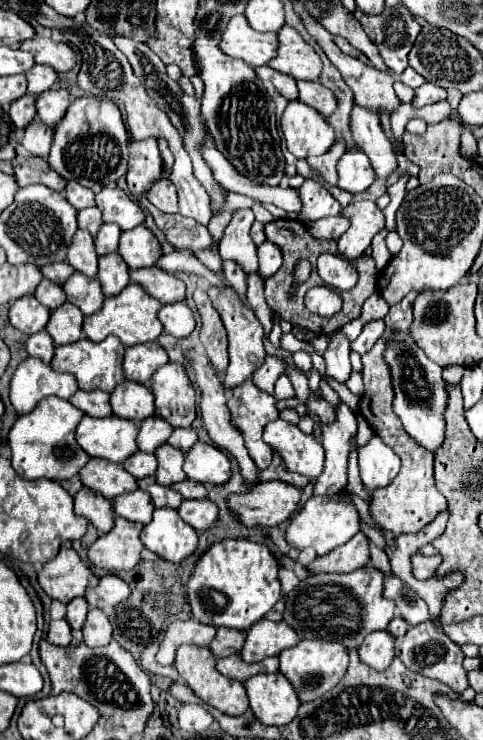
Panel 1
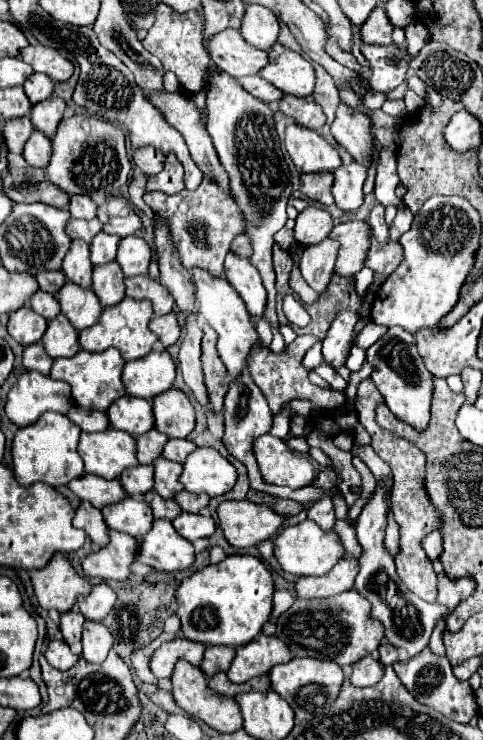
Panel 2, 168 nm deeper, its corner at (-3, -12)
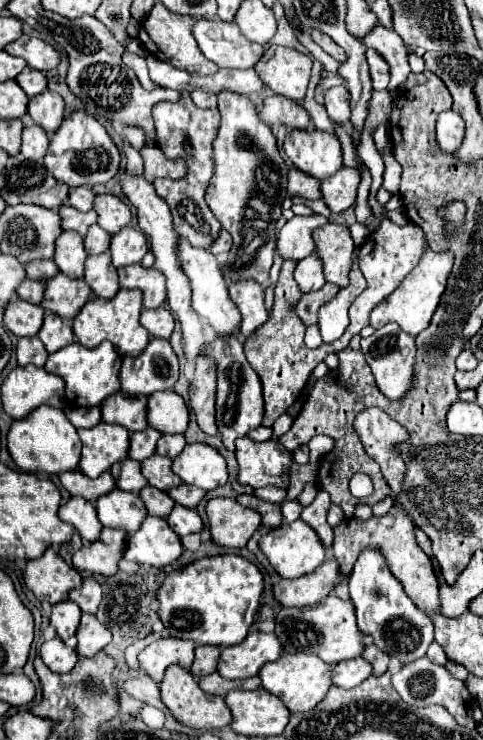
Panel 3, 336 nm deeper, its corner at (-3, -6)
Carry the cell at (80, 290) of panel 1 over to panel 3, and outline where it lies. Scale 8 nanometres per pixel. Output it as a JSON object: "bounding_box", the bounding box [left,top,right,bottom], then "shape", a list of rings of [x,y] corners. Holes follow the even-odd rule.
{"bounding_box":[43,274,91,320],"shape":[[[57,274],[45,284],[43,308],[59,314],[63,320],[73,320],[89,298],[91,288],[85,280],[73,280],[65,274]]]}

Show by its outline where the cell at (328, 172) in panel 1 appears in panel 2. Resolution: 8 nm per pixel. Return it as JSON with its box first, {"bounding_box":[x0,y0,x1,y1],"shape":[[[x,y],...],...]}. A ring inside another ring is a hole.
{"bounding_box":[299,172,333,206],"shape":[[[331,172],[301,174],[299,192],[305,194],[309,200],[315,200],[315,202],[321,202],[325,206],[331,206],[333,204],[331,184],[333,184],[333,174]]]}

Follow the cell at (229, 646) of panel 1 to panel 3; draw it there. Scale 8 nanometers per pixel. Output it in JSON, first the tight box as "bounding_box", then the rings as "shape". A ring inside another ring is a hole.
{"bounding_box":[191,646,221,680],"shape":[[[197,646],[195,650],[195,662],[191,666],[193,676],[199,680],[207,674],[213,674],[219,666],[219,656],[221,656],[221,648],[219,646]]]}

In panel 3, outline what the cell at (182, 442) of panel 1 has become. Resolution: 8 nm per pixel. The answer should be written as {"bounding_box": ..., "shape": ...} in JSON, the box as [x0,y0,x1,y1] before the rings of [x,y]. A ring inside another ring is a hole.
{"bounding_box":[157,434,185,458],"shape":[[[163,434],[157,442],[157,454],[161,456],[169,456],[169,458],[175,458],[183,452],[185,448],[185,436],[183,434]]]}

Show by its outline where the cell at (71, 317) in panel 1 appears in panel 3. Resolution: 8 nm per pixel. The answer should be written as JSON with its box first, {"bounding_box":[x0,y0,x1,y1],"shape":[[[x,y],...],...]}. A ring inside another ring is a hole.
{"bounding_box":[37,310,75,352],"shape":[[[49,310],[45,312],[45,322],[37,336],[41,338],[41,342],[49,352],[57,352],[59,348],[65,348],[75,342],[75,334],[71,326],[65,324],[63,318],[59,318],[57,314],[51,314]]]}

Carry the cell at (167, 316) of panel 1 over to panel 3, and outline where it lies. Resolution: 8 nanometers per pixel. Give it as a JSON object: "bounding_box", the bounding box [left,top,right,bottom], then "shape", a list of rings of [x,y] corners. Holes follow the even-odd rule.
{"bounding_box":[141,308,173,338],"shape":[[[155,308],[155,310],[143,310],[141,312],[141,324],[149,330],[153,338],[169,338],[173,332],[173,316],[167,308]]]}

